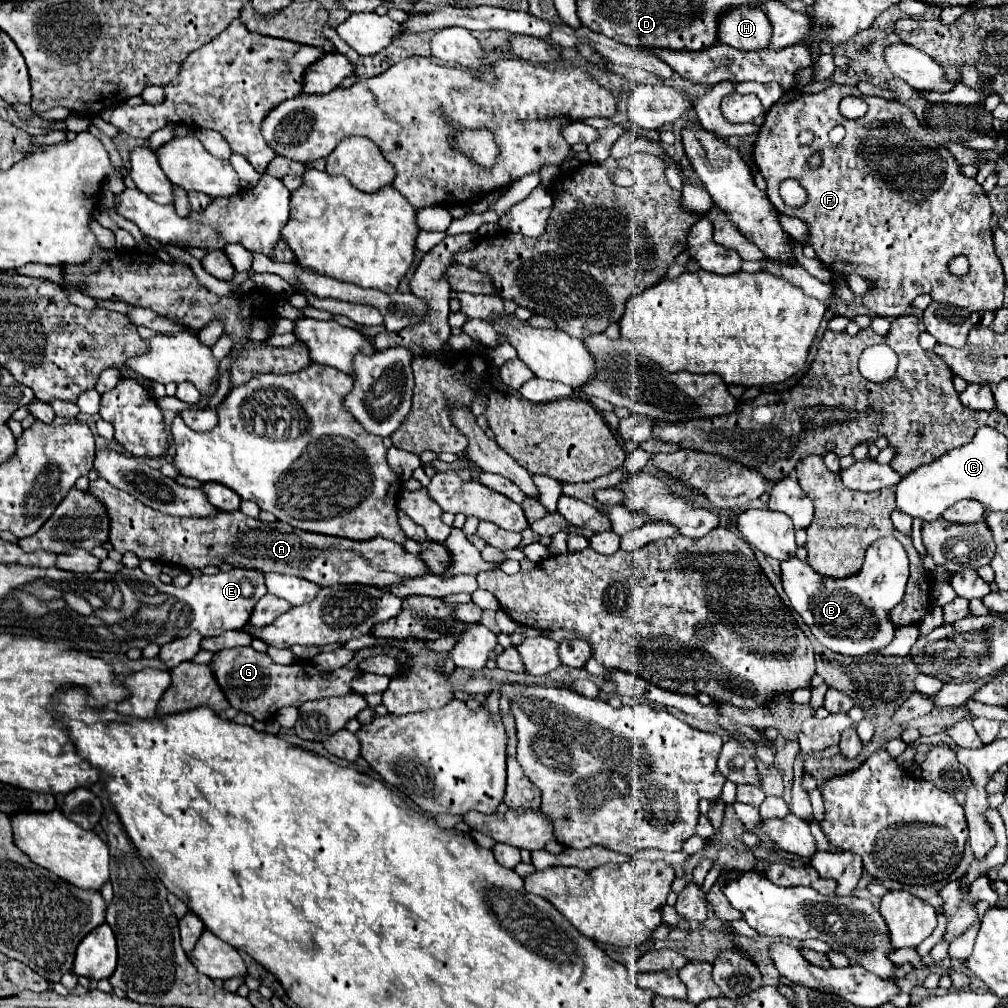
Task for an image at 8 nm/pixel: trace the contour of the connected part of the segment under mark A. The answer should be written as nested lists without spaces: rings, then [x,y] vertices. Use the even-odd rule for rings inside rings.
[[[101,477],[91,481],[89,493],[101,499],[111,517],[111,537],[109,541],[119,553],[133,551],[139,559],[153,559],[161,563],[171,563],[185,567],[189,571],[203,569],[209,565],[229,563],[231,567],[255,569],[261,573],[283,573],[307,579],[321,587],[331,587],[335,583],[351,585],[375,585],[389,587],[405,579],[427,575],[427,565],[413,553],[405,551],[403,545],[385,539],[373,537],[367,541],[351,541],[343,537],[307,533],[295,529],[287,523],[275,521],[265,523],[251,519],[241,511],[219,511],[215,517],[173,517],[149,509],[131,493],[115,489],[109,481]]]

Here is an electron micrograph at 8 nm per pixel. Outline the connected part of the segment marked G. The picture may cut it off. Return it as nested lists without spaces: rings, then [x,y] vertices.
[[[235,647],[235,649],[223,649],[215,653],[211,667],[215,671],[215,677],[229,699],[231,707],[237,711],[245,711],[253,715],[255,719],[267,721],[277,715],[283,707],[301,707],[305,701],[311,699],[323,699],[323,697],[339,697],[339,695],[351,695],[351,681],[359,675],[363,675],[361,669],[347,669],[341,667],[333,673],[317,673],[313,671],[313,665],[305,661],[295,661],[291,665],[277,665],[267,653],[259,653],[253,647]]]

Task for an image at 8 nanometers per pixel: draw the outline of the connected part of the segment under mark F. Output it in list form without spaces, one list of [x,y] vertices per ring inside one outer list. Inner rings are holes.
[[[831,85],[829,89],[825,91],[819,91],[819,93],[805,93],[805,91],[799,91],[799,89],[789,89],[785,91],[785,95],[779,99],[779,105],[775,103],[769,111],[767,111],[767,117],[765,117],[765,123],[761,125],[759,129],[759,135],[757,135],[757,141],[753,145],[753,161],[755,165],[759,167],[765,183],[767,183],[767,197],[769,201],[775,205],[775,209],[783,215],[789,215],[789,217],[799,217],[801,221],[805,221],[809,225],[809,233],[811,233],[811,239],[807,241],[807,245],[813,245],[815,251],[817,251],[817,257],[819,261],[823,261],[823,265],[831,271],[831,273],[841,273],[841,275],[847,275],[847,273],[857,273],[861,275],[863,279],[867,279],[873,287],[863,293],[863,305],[875,313],[875,315],[881,315],[881,317],[899,317],[903,313],[909,311],[911,307],[911,301],[921,295],[921,293],[929,293],[933,297],[933,301],[939,301],[939,303],[949,303],[949,305],[955,305],[955,307],[961,307],[961,309],[967,309],[971,313],[983,313],[983,311],[997,311],[1003,307],[1003,289],[1005,289],[1005,277],[1003,277],[1003,267],[999,265],[999,261],[985,261],[985,243],[993,243],[993,233],[991,233],[991,227],[989,227],[989,221],[991,221],[991,215],[993,215],[993,209],[991,209],[991,203],[989,203],[989,195],[983,191],[983,187],[975,181],[975,179],[969,179],[961,173],[961,167],[959,163],[955,161],[955,157],[947,151],[945,147],[945,141],[957,141],[957,135],[955,133],[949,133],[947,129],[927,129],[921,125],[921,121],[915,117],[913,111],[909,111],[905,105],[901,105],[899,101],[887,101],[887,99],[881,99],[881,97],[867,97],[867,95],[861,95],[863,101],[867,101],[869,105],[869,111],[859,117],[859,119],[845,119],[841,113],[839,113],[839,103],[845,95],[853,95],[853,87],[851,85]],[[835,125],[843,125],[847,135],[841,143],[831,143],[827,133],[829,129],[833,129]],[[803,129],[809,129],[811,133],[815,133],[815,141],[805,147],[797,141],[797,135],[803,131]],[[811,155],[819,155],[821,157],[821,165],[817,169],[813,169],[807,159]],[[787,177],[795,177],[805,189],[807,189],[807,195],[809,195],[809,201],[805,203],[805,207],[801,209],[793,209],[793,207],[787,207],[781,197],[779,197],[779,183]],[[959,255],[965,255],[969,259],[969,273],[965,275],[953,275],[949,271],[949,261],[959,257]]]

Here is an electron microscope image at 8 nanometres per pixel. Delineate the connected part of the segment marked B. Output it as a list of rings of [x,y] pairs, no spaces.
[[[877,539],[865,555],[863,569],[847,579],[829,579],[819,575],[817,571],[807,565],[807,561],[801,561],[799,557],[793,557],[791,561],[781,563],[781,581],[787,597],[791,599],[791,607],[803,617],[803,621],[811,627],[811,633],[817,637],[821,645],[835,653],[843,655],[865,655],[875,653],[877,649],[883,649],[891,643],[895,625],[891,625],[889,611],[903,599],[903,591],[909,579],[909,561],[903,545],[899,545],[895,539]]]

